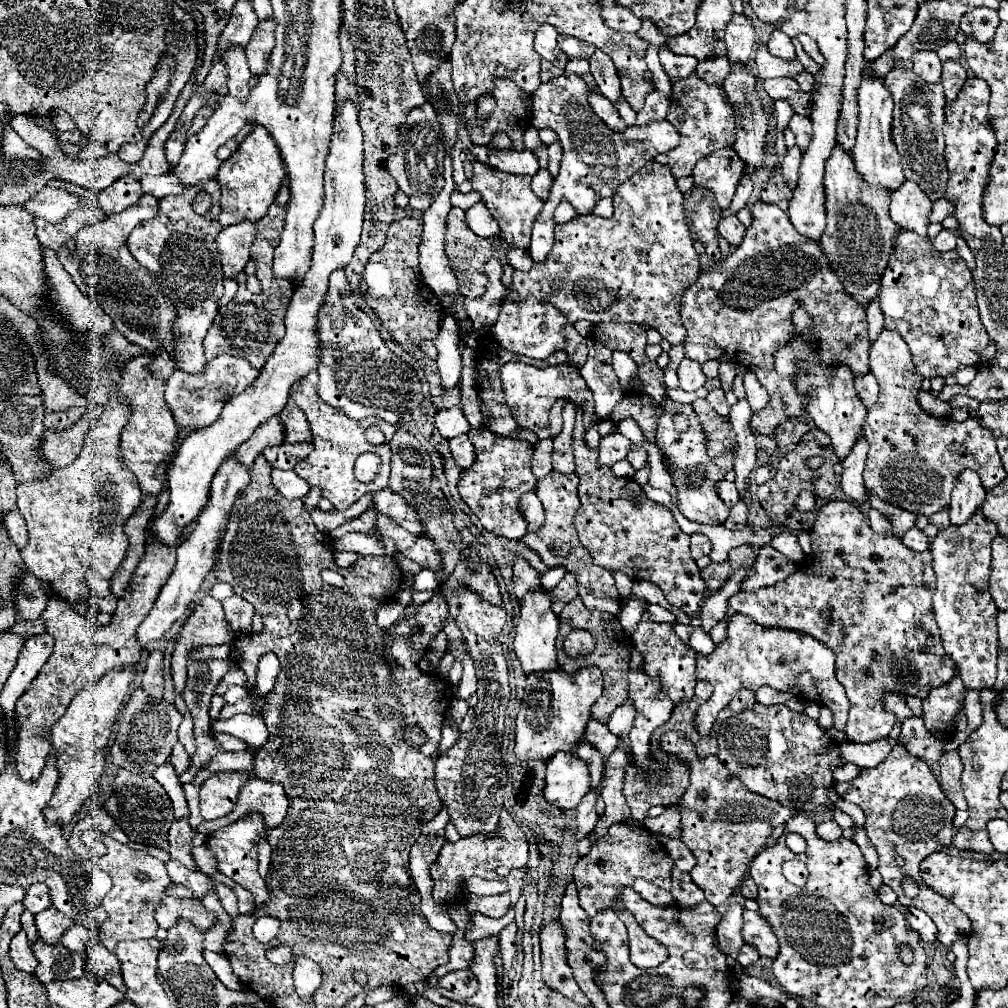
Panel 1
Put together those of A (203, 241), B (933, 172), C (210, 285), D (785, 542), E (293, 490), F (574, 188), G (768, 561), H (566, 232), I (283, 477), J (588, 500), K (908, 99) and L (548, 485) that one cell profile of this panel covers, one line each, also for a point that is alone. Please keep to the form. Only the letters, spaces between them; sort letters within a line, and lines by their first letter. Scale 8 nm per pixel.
A C
B K
D
E I
F
G
H
J
L

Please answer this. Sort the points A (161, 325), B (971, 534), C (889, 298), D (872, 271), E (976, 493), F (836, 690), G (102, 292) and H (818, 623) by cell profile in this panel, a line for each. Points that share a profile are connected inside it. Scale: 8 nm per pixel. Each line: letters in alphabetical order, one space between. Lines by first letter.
A G
B
C
D
E
F
H

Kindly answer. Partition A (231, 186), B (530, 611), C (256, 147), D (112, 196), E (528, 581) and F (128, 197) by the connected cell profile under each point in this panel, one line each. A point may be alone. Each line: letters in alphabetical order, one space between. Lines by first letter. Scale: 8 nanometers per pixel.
A C
B
D F
E

